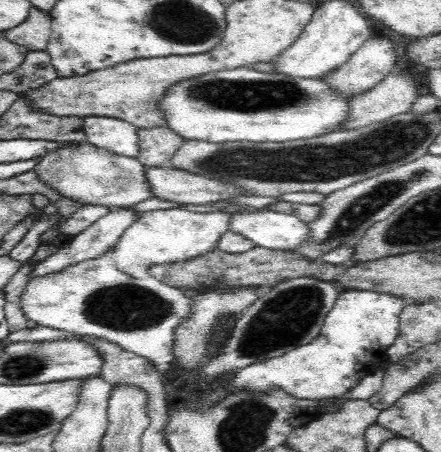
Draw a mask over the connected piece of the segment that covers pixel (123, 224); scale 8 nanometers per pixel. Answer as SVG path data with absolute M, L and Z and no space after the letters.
M121 207L117 210L109 211L109 214L102 216L94 222L89 228L86 228L83 232L76 234L71 243L65 245L64 247L59 247L55 254L51 254L49 258L41 262L37 262L29 278L33 279L36 277L45 277L46 275L52 273L62 272L63 268L69 267L79 262L84 262L88 259L97 259L102 255L105 255L109 249L113 249L114 245L117 244L117 241L120 239L120 236L125 232L125 229L128 226L131 226L131 223L134 220L137 220L140 217L142 212L131 211L128 207Z

